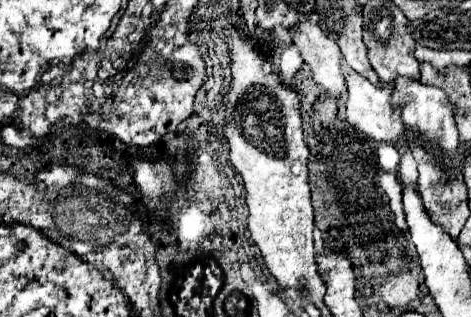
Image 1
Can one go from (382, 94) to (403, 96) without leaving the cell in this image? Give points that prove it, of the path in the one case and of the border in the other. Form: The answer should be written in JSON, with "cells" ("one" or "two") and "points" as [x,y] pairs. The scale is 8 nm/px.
{"cells":"two","points":[[395,81],[395,88],[393,89],[392,96],[393,107],[400,108],[401,119],[404,123],[404,126],[407,128],[407,131]]}

